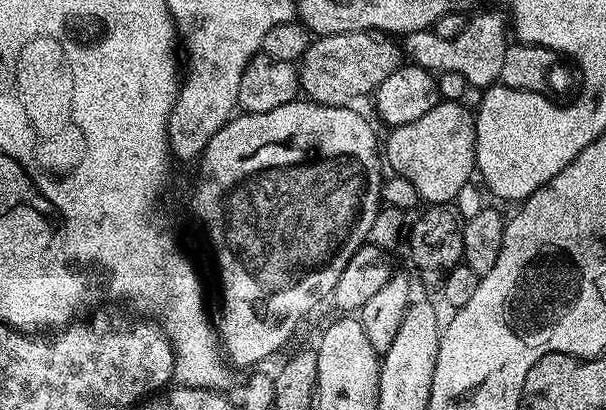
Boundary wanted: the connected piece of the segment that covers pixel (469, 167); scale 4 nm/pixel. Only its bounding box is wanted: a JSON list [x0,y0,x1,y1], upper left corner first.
[383,101,477,204]

